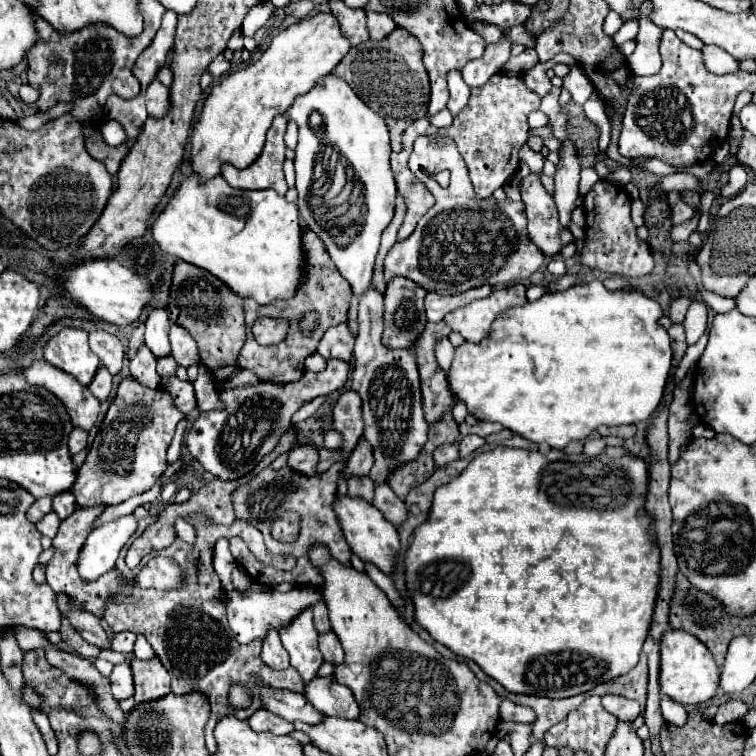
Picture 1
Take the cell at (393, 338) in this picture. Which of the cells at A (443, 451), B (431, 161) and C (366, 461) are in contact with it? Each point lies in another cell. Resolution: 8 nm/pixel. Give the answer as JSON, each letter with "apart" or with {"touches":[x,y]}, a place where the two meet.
{"A":"apart","B":{"touches":[410,279]},"C":"apart"}

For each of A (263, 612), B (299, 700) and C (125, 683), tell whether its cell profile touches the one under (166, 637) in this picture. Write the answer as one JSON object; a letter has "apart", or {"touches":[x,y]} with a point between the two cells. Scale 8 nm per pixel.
{"A":{"touches":[227,619]},"B":{"touches":[281,688]},"C":"apart"}

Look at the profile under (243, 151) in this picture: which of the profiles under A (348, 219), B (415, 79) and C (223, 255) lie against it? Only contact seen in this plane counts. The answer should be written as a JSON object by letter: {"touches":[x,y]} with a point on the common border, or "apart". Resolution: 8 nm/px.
{"A":{"touches":[306,91]},"B":{"touches":[341,59]},"C":{"touches":[203,178]}}

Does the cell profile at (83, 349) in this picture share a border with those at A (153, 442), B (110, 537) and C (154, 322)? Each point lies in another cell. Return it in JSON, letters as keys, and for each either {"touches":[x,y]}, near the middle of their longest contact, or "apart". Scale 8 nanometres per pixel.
{"A":"apart","B":"apart","C":"apart"}

